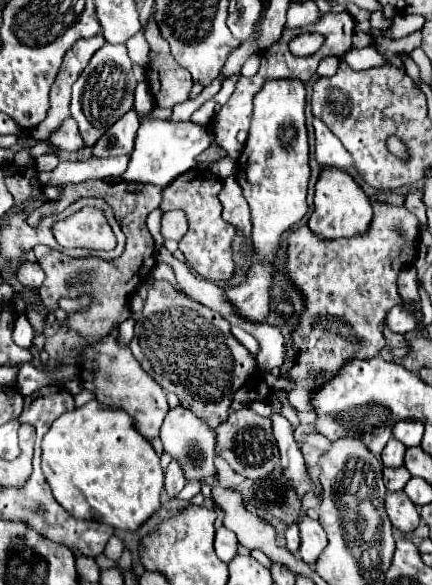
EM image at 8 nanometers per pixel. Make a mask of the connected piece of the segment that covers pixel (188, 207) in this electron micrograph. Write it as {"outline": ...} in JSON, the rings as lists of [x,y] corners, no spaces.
{"outline":[[[194,167],[186,171],[186,175],[180,175],[162,189],[162,203],[160,209],[180,209],[188,217],[188,233],[180,241],[180,251],[184,253],[186,261],[194,267],[194,271],[208,279],[208,281],[224,281],[230,279],[234,273],[234,261],[232,261],[232,237],[236,229],[222,219],[222,205],[218,201],[218,193],[222,189],[222,179],[218,179],[214,173],[202,167]]]}

